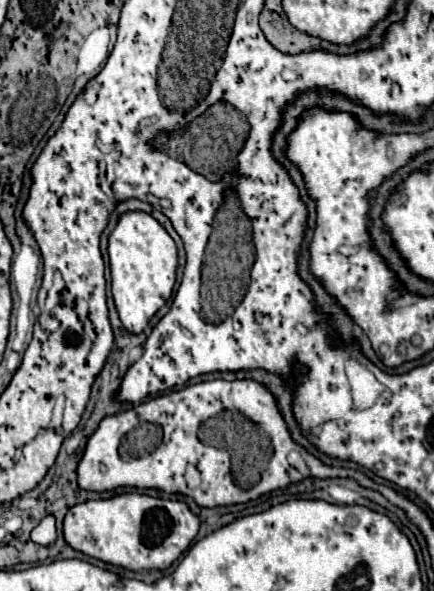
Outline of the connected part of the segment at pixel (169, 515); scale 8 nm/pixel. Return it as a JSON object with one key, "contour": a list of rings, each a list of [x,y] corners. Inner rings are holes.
{"contour":[[[120,493],[108,499],[92,499],[68,509],[64,517],[64,539],[76,551],[94,559],[142,571],[148,567],[170,567],[196,537],[200,517],[184,501],[150,497],[146,493]]]}

